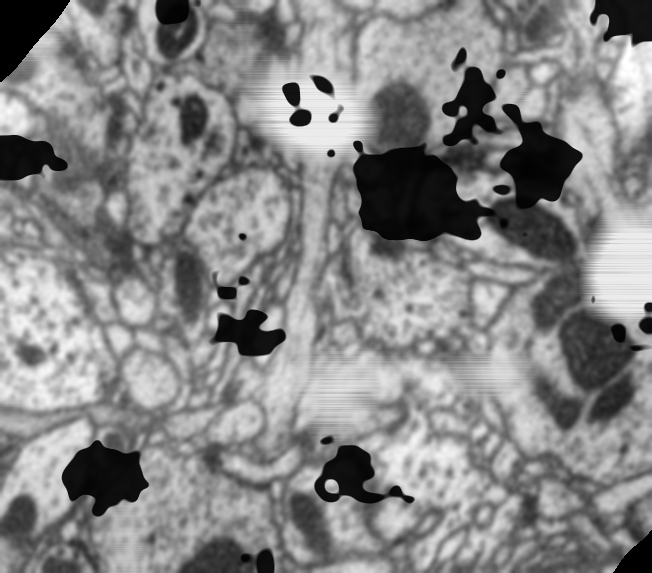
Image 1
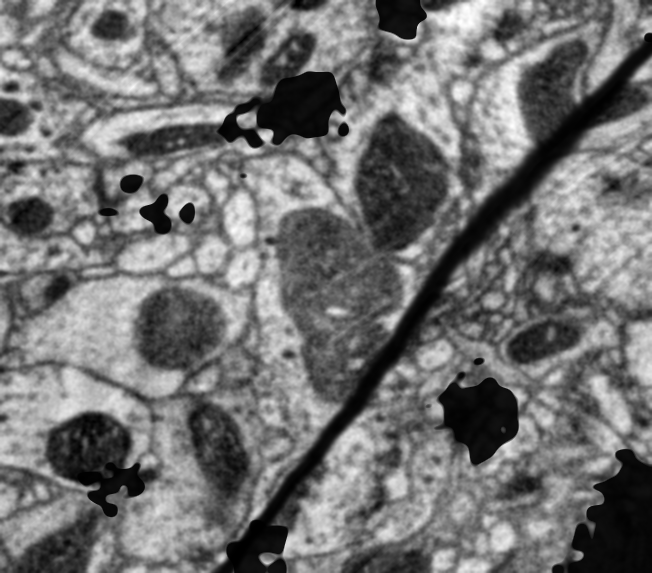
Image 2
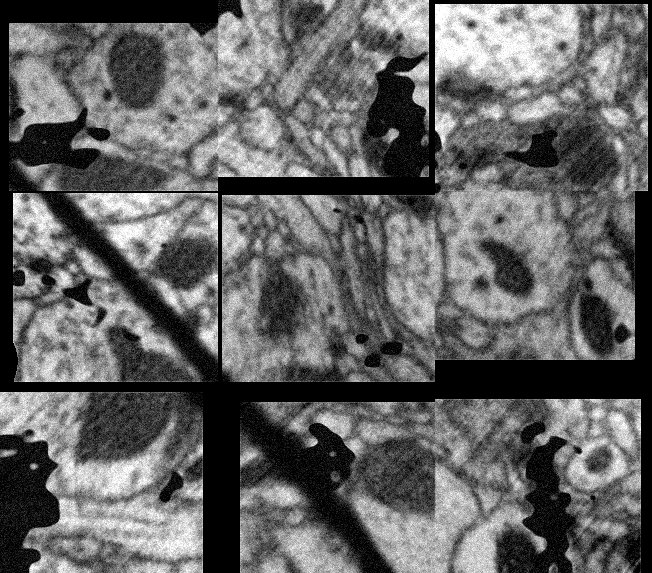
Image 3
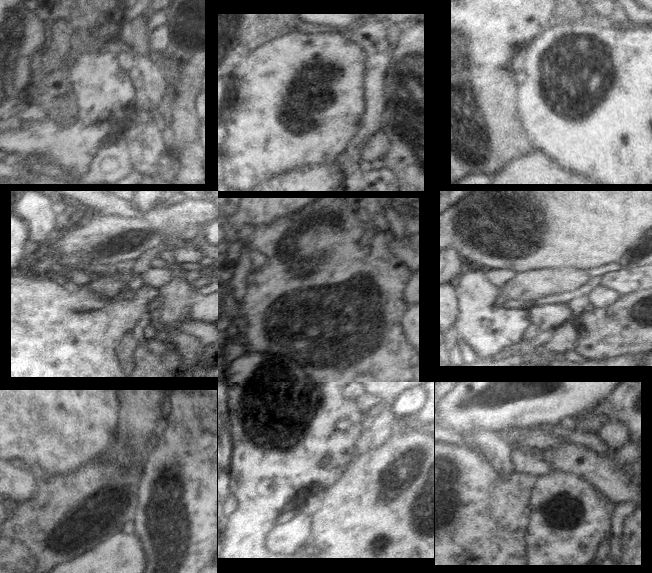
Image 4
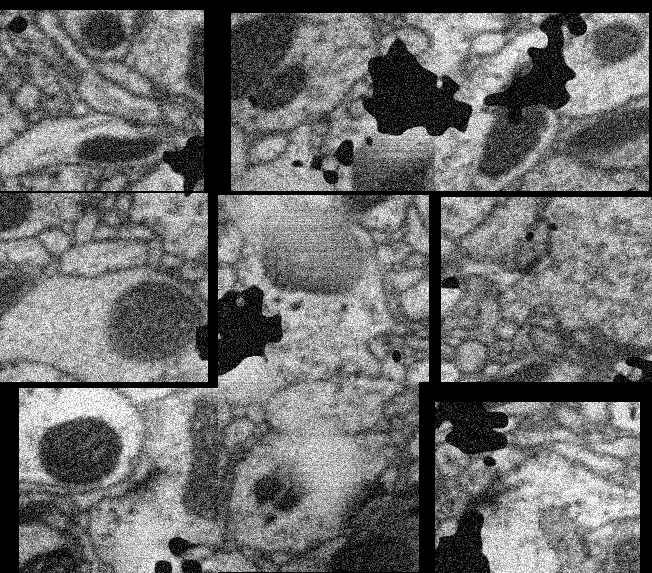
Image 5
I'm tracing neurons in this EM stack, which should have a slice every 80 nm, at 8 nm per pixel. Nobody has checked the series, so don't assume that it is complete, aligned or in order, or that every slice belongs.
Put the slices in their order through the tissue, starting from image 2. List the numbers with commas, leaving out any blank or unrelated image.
2, 4, 5, 3, 1

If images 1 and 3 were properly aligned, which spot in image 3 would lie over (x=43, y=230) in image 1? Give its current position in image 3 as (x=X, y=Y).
(x=560, y=105)

